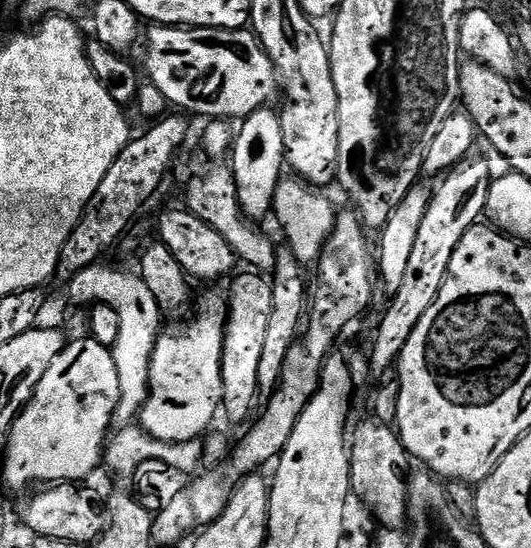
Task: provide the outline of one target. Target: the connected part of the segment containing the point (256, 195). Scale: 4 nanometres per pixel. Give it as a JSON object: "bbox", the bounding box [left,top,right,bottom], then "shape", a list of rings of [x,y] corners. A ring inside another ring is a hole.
{"bbox":[228,106,287,221],"shape":[[[269,106],[262,107],[241,120],[239,127],[242,128],[237,128],[232,154],[228,159],[236,181],[236,193],[240,197],[240,209],[251,221],[271,218],[276,189],[284,178],[282,167],[284,171],[287,166],[282,117],[277,110],[270,110]]]}

